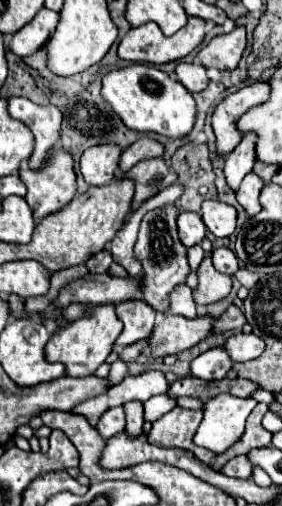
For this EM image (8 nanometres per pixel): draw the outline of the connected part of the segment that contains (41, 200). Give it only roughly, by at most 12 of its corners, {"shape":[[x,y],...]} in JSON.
{"shape":[[56,148],[46,170],[20,168],[34,220],[76,194],[72,156]]}

